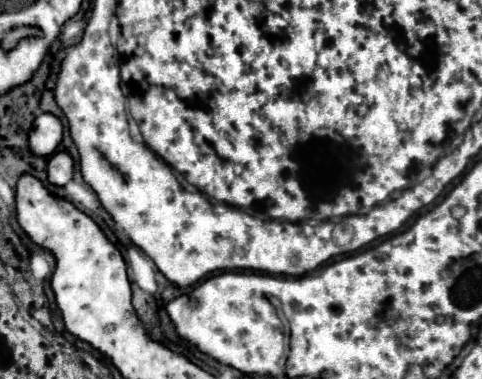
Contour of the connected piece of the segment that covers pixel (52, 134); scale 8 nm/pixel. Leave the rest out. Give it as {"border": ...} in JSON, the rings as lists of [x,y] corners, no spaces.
{"border":[[[52,113],[38,115],[30,131],[30,151],[42,157],[52,155],[58,143],[62,141],[62,133],[64,133],[64,127],[56,115]]]}

